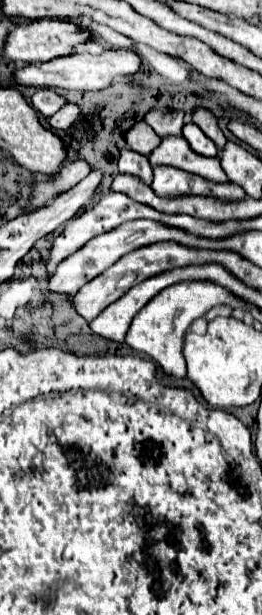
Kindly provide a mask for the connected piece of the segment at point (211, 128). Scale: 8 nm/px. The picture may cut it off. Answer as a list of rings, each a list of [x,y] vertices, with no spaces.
[[[197,107],[193,109],[193,115],[191,115],[191,121],[195,125],[201,127],[201,131],[205,131],[205,135],[209,135],[209,139],[213,139],[213,143],[223,149],[227,139],[223,135],[223,131],[219,129],[219,123],[217,123],[217,117],[209,111],[209,109],[203,109],[203,107]]]

